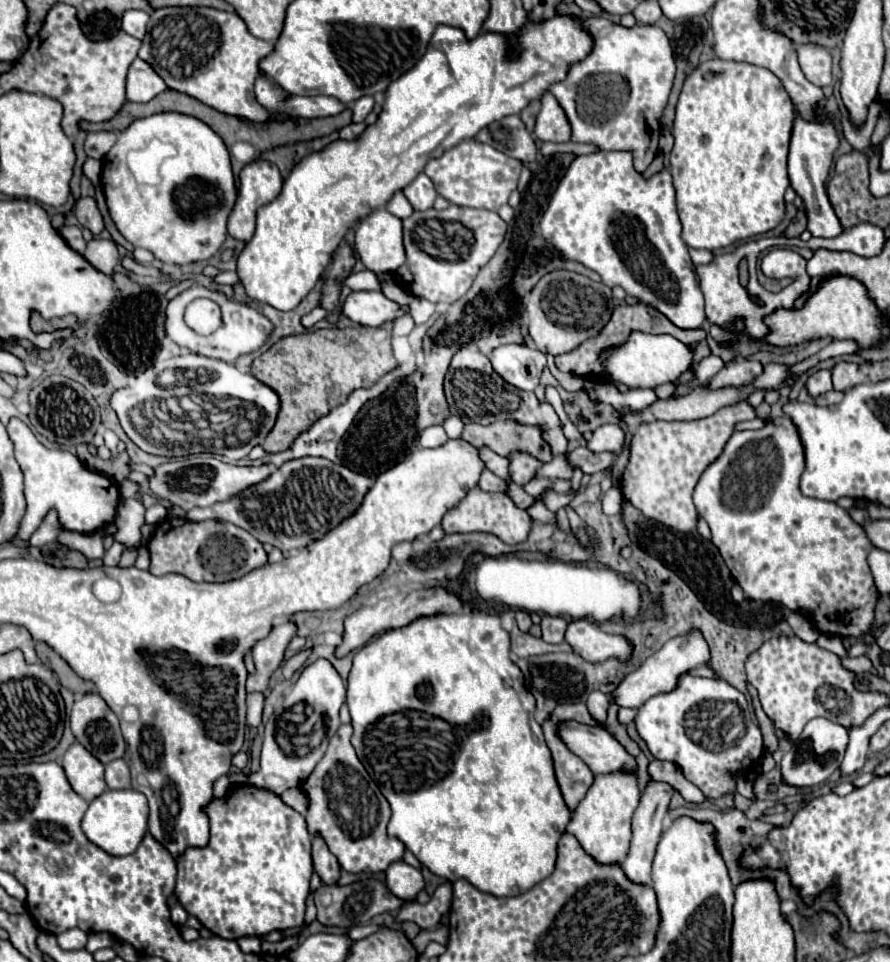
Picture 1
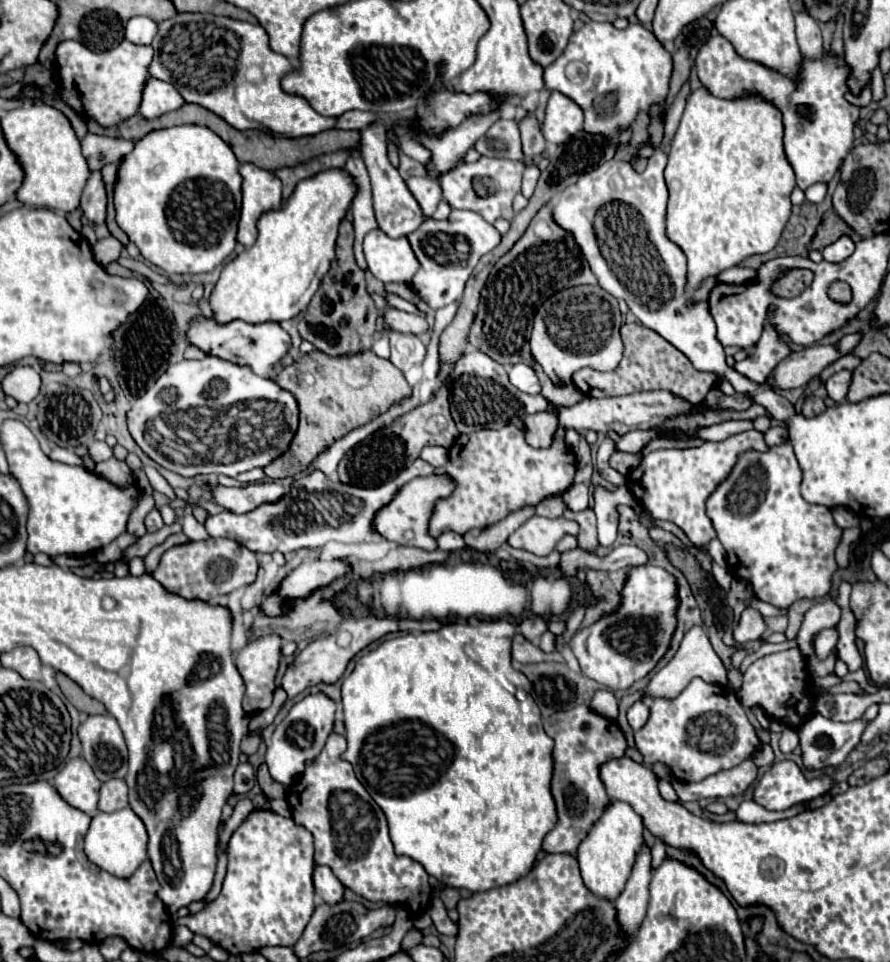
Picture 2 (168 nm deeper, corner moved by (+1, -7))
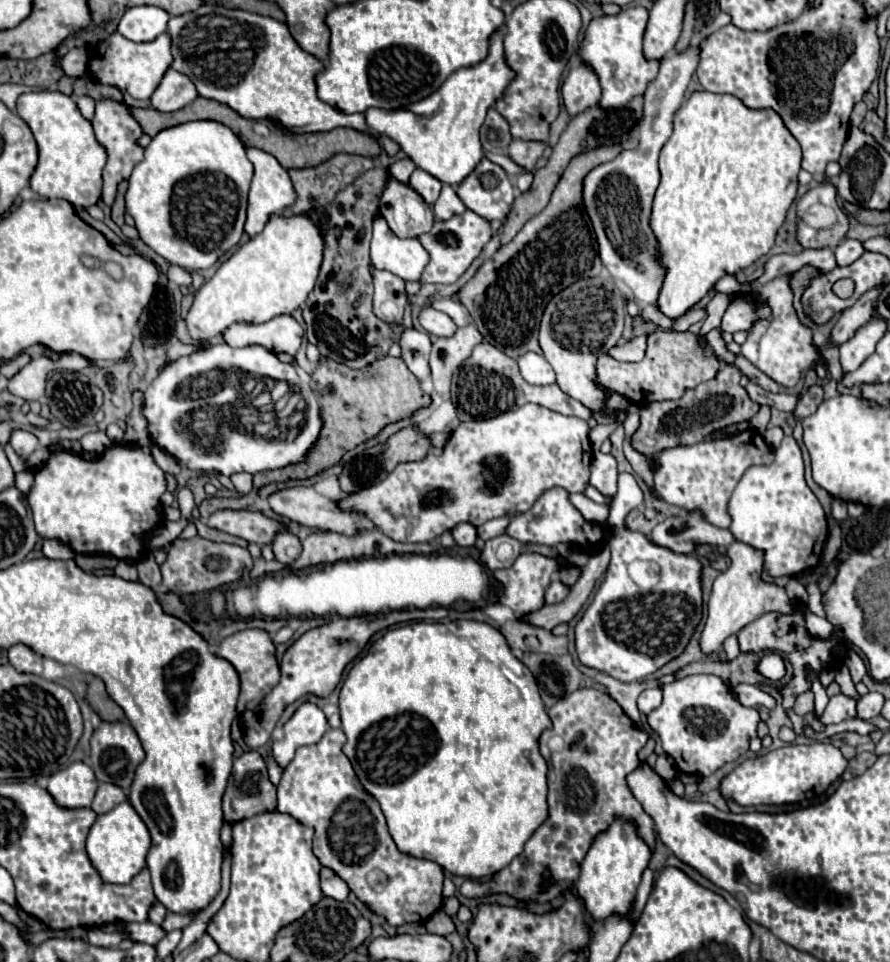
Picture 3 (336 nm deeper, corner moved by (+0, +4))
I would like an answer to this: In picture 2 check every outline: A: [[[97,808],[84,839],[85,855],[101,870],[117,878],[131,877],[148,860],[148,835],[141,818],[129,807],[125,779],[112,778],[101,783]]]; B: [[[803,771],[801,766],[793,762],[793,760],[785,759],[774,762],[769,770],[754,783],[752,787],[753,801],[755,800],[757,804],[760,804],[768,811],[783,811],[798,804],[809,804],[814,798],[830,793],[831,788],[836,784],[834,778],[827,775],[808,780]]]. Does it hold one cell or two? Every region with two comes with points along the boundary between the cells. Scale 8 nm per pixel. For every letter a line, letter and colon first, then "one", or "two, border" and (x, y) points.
A: two, border (128, 807), (111, 812), (98, 811)
B: one

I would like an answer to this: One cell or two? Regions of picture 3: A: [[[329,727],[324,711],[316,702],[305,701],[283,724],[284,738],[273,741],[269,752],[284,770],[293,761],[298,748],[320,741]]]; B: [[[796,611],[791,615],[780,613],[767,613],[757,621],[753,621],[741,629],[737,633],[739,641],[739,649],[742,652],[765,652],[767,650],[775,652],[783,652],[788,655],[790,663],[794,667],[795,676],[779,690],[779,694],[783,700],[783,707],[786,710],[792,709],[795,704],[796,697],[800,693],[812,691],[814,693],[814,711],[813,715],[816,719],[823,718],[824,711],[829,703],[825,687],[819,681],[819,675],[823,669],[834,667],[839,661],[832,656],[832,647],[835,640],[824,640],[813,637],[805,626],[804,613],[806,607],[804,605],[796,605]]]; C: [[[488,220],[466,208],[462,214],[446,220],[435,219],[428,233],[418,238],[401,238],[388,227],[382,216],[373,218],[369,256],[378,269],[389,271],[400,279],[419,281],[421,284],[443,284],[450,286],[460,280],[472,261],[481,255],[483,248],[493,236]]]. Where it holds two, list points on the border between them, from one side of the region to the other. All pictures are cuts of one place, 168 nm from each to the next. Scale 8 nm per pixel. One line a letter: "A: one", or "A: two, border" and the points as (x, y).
A: one
B: two, border (818, 676), (808, 665), (805, 667), (806, 679), (810, 688)
C: two, border (417, 238), (428, 256), (428, 262), (424, 266), (419, 280)

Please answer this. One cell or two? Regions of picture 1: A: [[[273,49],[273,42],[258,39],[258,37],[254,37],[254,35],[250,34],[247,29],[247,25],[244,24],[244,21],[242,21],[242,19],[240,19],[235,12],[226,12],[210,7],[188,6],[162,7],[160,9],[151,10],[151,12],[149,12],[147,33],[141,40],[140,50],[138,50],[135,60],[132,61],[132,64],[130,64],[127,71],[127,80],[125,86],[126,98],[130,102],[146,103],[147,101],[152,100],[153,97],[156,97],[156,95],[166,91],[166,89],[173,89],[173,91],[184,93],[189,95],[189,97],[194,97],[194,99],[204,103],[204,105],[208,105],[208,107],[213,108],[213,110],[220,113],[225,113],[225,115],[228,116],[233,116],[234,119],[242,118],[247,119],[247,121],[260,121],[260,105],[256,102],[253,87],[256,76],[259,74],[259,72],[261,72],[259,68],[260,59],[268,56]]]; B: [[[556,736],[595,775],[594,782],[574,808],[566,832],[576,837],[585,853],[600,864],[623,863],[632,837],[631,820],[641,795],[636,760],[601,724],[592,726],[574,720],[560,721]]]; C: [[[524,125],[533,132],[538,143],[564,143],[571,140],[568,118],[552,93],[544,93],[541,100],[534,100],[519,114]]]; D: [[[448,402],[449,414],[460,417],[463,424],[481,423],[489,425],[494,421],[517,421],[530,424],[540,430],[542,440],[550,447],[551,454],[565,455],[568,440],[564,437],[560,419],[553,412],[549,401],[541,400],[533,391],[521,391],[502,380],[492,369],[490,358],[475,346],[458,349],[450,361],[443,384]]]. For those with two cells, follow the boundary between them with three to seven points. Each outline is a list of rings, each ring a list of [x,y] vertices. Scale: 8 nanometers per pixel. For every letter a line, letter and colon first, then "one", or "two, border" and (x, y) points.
A: two, border (137, 56), (154, 71), (169, 88)
B: two, border (635, 772), (617, 770), (595, 775)
C: two, border (541, 100), (536, 116), (533, 131)
D: one

